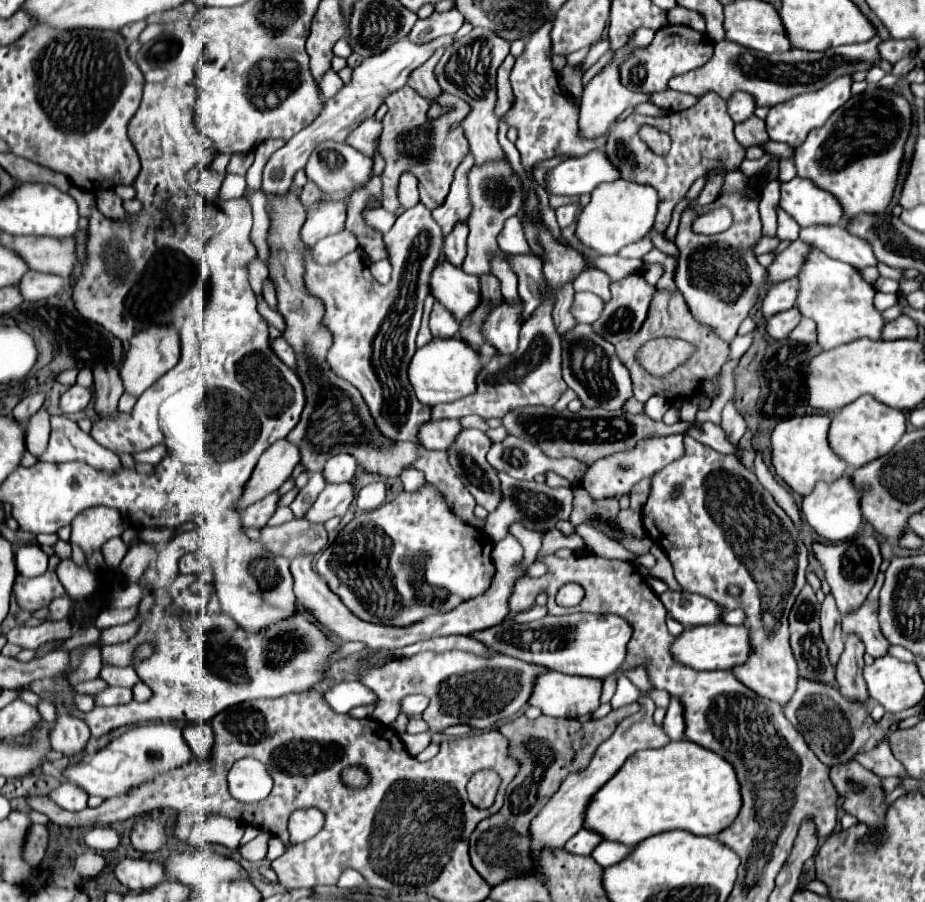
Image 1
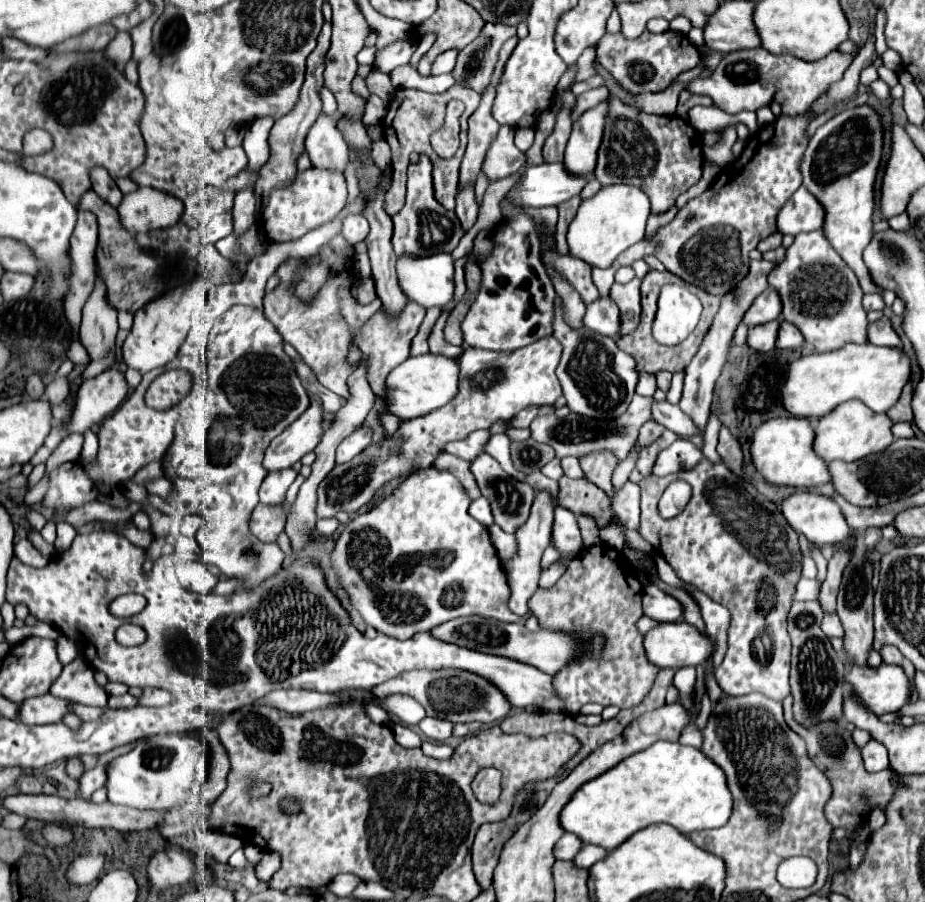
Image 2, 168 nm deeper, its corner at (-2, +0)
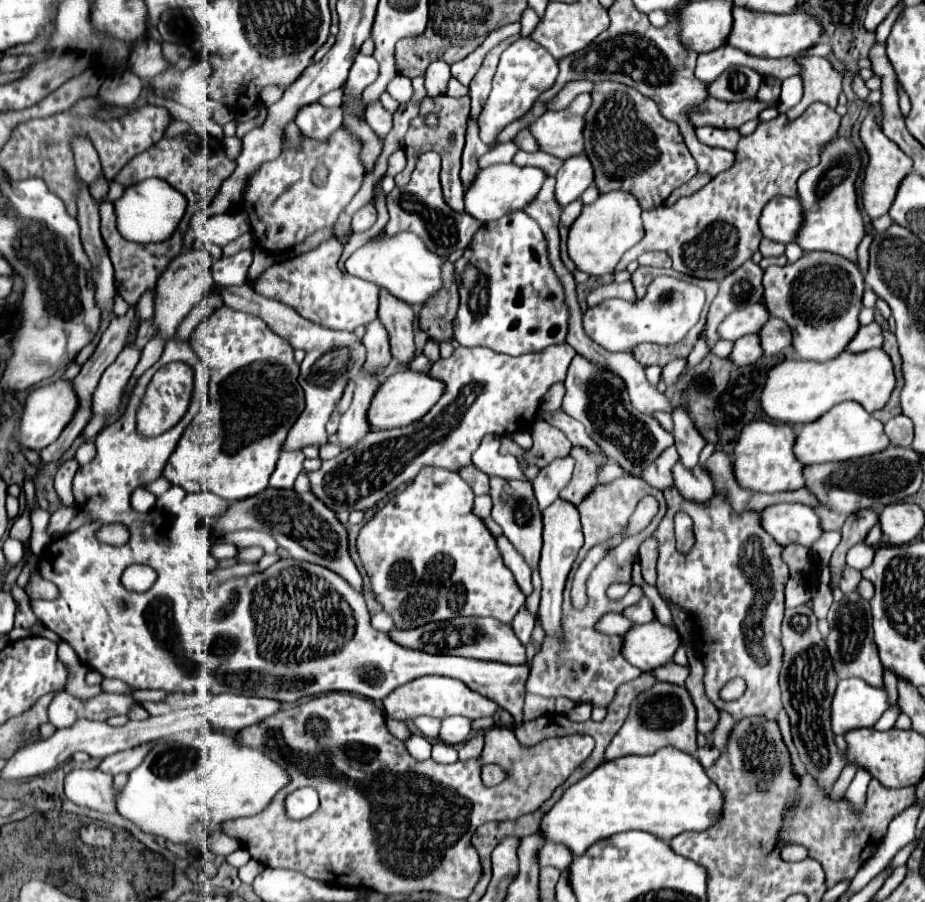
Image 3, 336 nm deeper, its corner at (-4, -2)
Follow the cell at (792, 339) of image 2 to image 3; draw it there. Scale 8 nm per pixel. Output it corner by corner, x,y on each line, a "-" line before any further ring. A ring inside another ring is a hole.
772,317
760,331
760,343
764,349
764,355
776,355
782,349
792,345
792,333
786,321

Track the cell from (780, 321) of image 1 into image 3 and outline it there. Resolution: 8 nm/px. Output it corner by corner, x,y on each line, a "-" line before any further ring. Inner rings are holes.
756,333
752,335
744,335
734,343
734,351
730,353
730,359
734,361
734,365
742,367
742,365
752,365
762,357
762,345
760,345
760,337

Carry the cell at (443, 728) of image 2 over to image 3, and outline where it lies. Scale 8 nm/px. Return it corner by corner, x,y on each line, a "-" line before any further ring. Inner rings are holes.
454,715
454,717
442,719
438,741
446,743
446,745
458,745
458,743
466,741
468,735
470,735
470,721
466,717

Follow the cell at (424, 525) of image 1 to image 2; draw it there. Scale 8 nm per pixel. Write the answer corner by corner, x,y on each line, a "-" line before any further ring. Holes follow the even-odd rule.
428,467
408,475
386,501
344,527
332,553
332,565
364,621
378,633
408,639
414,633
430,631
444,621
464,615
482,615
504,623
520,621
508,609
510,588
488,529
470,517
468,507
470,497
456,475

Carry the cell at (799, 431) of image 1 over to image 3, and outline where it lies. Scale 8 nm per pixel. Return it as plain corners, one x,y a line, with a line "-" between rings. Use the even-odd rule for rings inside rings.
752,421
748,423
740,439
734,447
734,475
738,483
752,491
762,493
778,493
778,491
794,491
806,485
804,479
804,463
800,463
794,455
796,433
792,425
786,423
768,423
768,421

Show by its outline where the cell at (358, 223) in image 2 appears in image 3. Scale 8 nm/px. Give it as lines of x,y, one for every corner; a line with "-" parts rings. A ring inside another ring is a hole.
364,205
358,213
352,217
352,231
354,233
364,233
376,223
376,209
374,205

